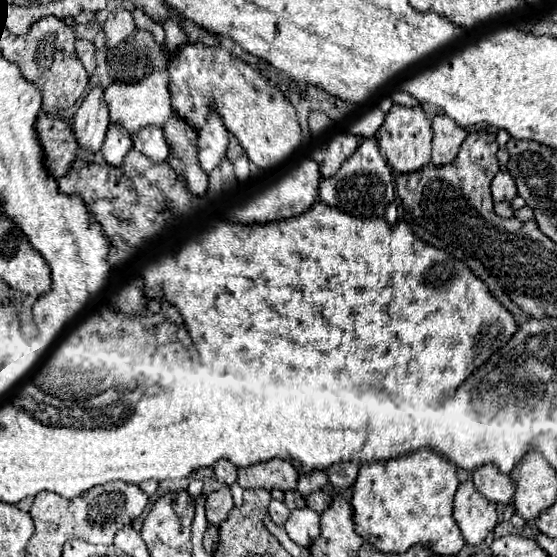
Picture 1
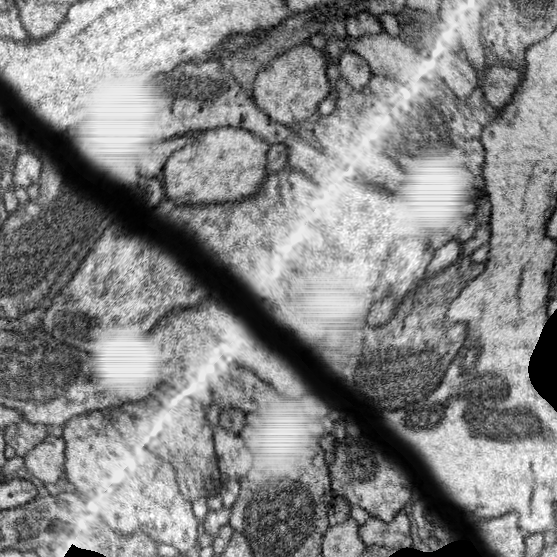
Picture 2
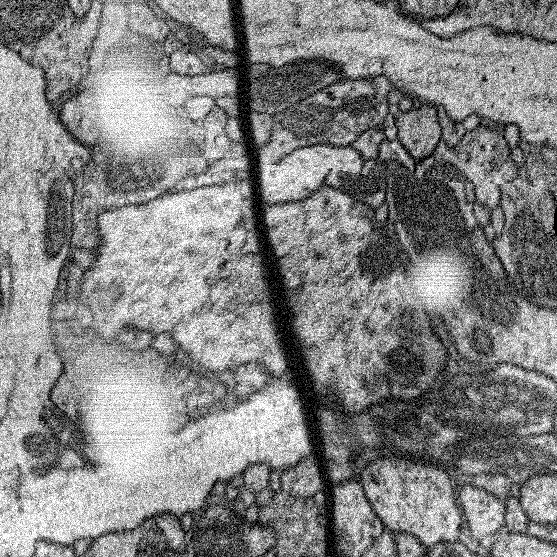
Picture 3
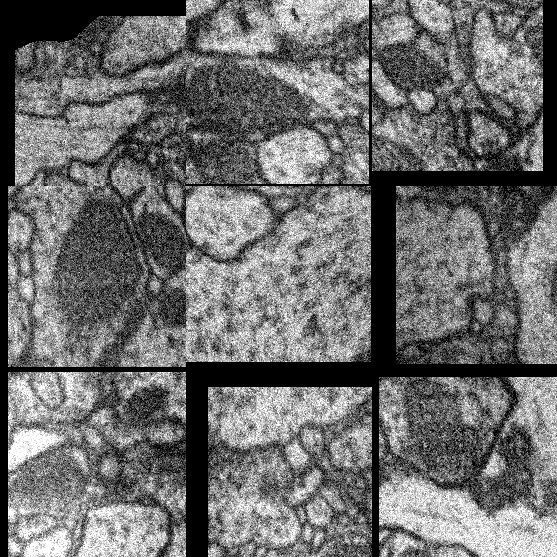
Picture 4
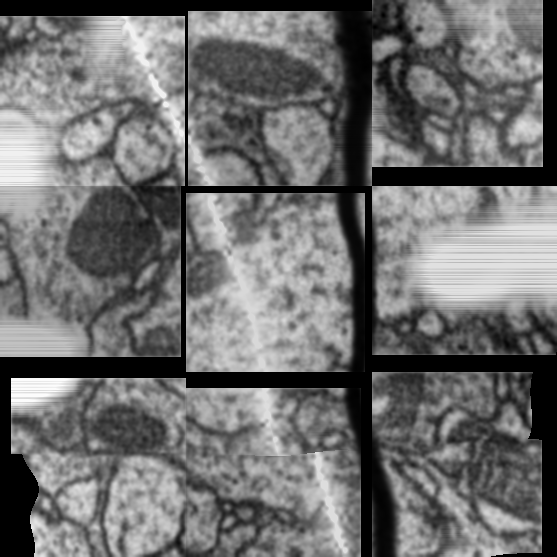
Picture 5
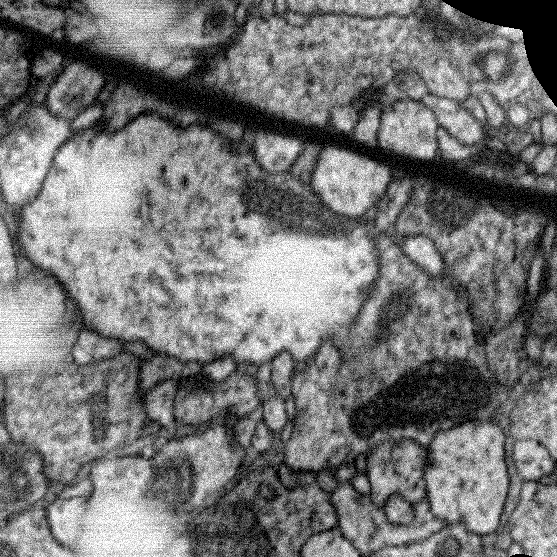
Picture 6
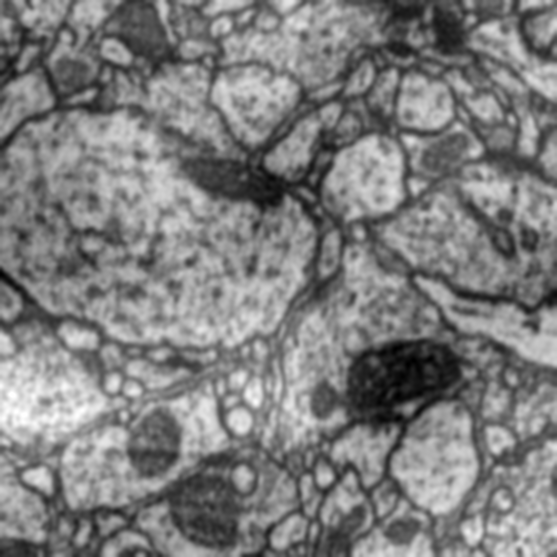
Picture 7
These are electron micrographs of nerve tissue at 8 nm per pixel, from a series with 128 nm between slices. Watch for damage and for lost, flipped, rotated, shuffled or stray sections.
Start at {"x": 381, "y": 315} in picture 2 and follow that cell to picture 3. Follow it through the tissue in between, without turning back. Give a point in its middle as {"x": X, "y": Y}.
{"x": 139, "y": 342}

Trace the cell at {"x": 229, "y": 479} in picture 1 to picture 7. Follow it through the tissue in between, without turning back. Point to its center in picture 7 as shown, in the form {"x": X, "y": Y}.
{"x": 253, "y": 394}

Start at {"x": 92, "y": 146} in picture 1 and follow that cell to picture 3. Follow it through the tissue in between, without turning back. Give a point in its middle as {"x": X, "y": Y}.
{"x": 114, "y": 17}

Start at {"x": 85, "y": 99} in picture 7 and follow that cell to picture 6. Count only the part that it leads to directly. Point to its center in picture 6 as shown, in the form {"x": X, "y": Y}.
{"x": 80, "y": 123}

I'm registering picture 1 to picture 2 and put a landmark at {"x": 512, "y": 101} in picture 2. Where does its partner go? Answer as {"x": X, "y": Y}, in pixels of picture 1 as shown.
{"x": 59, "y": 158}

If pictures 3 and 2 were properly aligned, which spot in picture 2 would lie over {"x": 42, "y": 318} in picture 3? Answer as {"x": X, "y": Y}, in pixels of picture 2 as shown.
{"x": 496, "y": 251}

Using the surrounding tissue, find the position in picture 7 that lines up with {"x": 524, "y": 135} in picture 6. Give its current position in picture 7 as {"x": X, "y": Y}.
{"x": 545, "y": 119}

